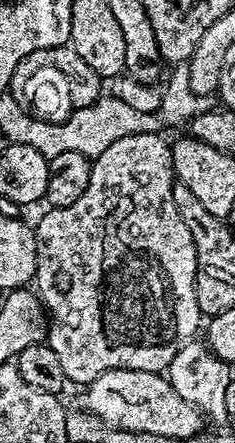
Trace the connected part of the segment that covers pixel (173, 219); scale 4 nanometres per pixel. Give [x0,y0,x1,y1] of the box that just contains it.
[34,133,201,387]

